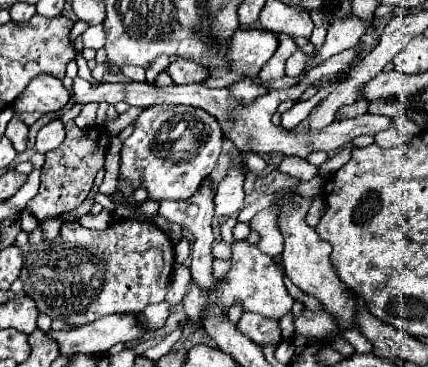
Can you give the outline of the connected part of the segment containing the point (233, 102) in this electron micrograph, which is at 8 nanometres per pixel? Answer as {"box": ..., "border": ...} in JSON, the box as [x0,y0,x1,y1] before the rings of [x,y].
{"box":[73,77,391,157],"border":[[[75,77],[73,79],[73,91],[75,91],[75,103],[87,105],[87,103],[109,103],[115,105],[119,101],[125,101],[127,105],[137,105],[137,107],[149,107],[153,103],[167,103],[167,105],[191,105],[191,107],[201,107],[209,115],[213,115],[221,129],[225,131],[225,137],[233,141],[233,145],[239,151],[251,149],[253,153],[283,153],[283,155],[299,155],[307,157],[313,151],[333,151],[337,147],[343,147],[351,143],[353,137],[357,135],[377,135],[379,131],[391,127],[391,117],[383,115],[359,115],[353,119],[343,119],[343,121],[333,121],[325,131],[319,131],[319,135],[309,135],[309,133],[289,133],[283,127],[275,127],[269,119],[269,113],[277,111],[277,105],[285,101],[285,97],[301,95],[305,91],[305,85],[297,85],[283,91],[271,91],[265,95],[259,95],[253,103],[243,105],[237,103],[237,99],[229,99],[227,89],[209,89],[205,85],[169,85],[169,87],[157,87],[149,83],[101,83],[99,87],[91,87],[89,81]]]}

